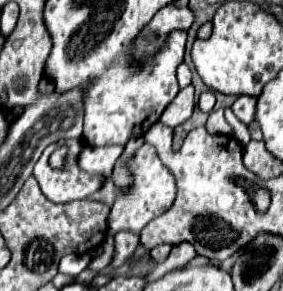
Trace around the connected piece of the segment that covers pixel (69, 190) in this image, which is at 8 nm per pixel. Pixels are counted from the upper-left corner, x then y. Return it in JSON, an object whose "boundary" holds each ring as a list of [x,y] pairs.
{"boundary":[[[70,139],[70,141],[62,141],[62,143],[68,145],[66,169],[52,169],[48,165],[48,157],[54,149],[60,147],[60,141],[48,145],[34,167],[34,177],[40,183],[42,193],[54,203],[68,203],[74,199],[84,199],[84,197],[96,193],[104,183],[102,175],[92,175],[78,167],[78,155],[80,155],[84,143],[80,143],[78,139]]]}

